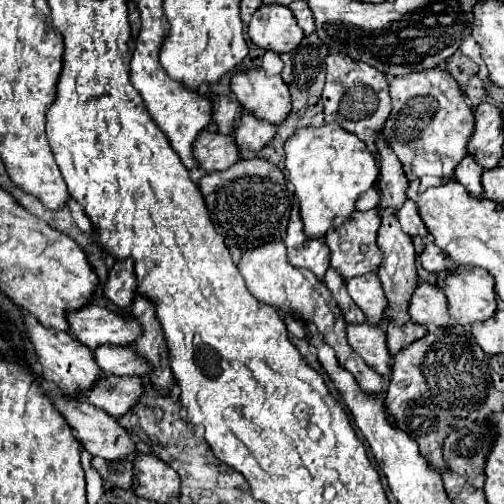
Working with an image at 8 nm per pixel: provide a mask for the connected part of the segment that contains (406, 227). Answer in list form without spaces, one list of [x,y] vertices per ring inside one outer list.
[[[407,200],[405,206],[397,212],[397,218],[399,218],[399,224],[405,234],[421,236],[421,238],[427,236],[427,228],[423,226],[423,220],[419,218],[419,206],[415,206],[415,202]]]

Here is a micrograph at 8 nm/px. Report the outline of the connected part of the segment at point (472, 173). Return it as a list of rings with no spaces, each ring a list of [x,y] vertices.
[[[439,68],[399,76],[391,82],[391,98],[393,98],[393,110],[385,120],[381,134],[387,146],[401,160],[405,174],[411,176],[411,158],[413,154],[419,152],[423,158],[433,158],[443,162],[445,168],[443,182],[449,182],[455,170],[455,180],[459,180],[459,184],[463,184],[473,198],[483,196],[481,194],[483,168],[471,156],[467,156],[467,142],[471,140],[475,118],[471,108],[465,104],[463,92],[455,82],[455,78]]]

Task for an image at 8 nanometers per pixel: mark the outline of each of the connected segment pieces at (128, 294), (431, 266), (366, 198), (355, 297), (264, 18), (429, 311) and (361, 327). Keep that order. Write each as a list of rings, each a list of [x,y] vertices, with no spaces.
[[[131,260],[115,262],[109,272],[109,280],[103,288],[103,294],[121,310],[127,310],[131,306],[135,298],[135,272]]]
[[[425,244],[423,252],[419,256],[421,266],[429,272],[445,272],[445,270],[453,270],[457,268],[457,262],[453,262],[451,258],[447,258],[435,244]]]
[[[373,186],[357,200],[357,210],[371,210],[371,208],[377,208],[377,204],[379,204],[379,192],[377,192],[377,186]]]
[[[363,274],[355,278],[347,278],[345,286],[351,300],[365,312],[367,320],[371,324],[381,322],[383,312],[387,308],[387,298],[383,294],[379,278],[375,274]]]
[[[283,4],[259,6],[251,16],[247,32],[259,48],[279,54],[295,50],[305,36],[303,30],[299,30],[295,16],[291,14],[291,8]]]
[[[419,282],[411,302],[409,314],[413,322],[421,322],[429,328],[451,326],[451,316],[447,310],[447,296],[431,284]]]
[[[347,324],[347,342],[375,372],[387,376],[391,372],[391,356],[385,346],[385,332],[371,324]]]

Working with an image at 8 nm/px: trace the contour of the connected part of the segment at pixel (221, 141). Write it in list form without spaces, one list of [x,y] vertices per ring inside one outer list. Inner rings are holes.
[[[203,130],[193,144],[193,158],[203,172],[227,170],[239,160],[239,150],[231,136]]]

